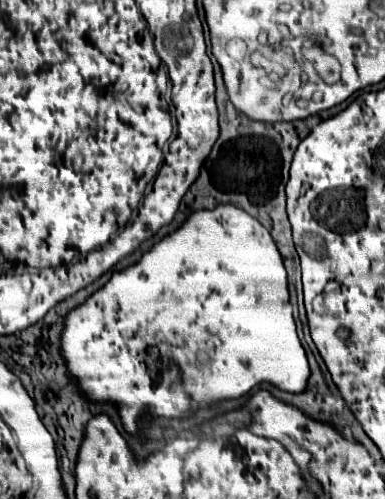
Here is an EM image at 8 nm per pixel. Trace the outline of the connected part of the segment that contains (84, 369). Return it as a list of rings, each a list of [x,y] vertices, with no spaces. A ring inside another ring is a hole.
[[[225,203],[221,207],[215,209],[201,209],[201,211],[193,211],[187,221],[173,233],[165,235],[159,243],[155,243],[147,253],[141,255],[139,261],[135,261],[131,267],[117,271],[111,275],[111,279],[103,285],[103,289],[97,289],[91,297],[87,297],[81,305],[73,307],[65,317],[63,317],[63,329],[61,329],[61,355],[67,363],[67,377],[77,385],[77,389],[85,395],[87,403],[113,403],[119,411],[121,421],[124,428],[129,433],[136,434],[139,431],[139,421],[143,419],[147,413],[151,417],[173,418],[176,406],[171,406],[170,393],[165,387],[158,385],[151,387],[149,381],[155,380],[155,374],[148,366],[145,360],[145,352],[155,352],[164,365],[167,356],[172,354],[177,360],[182,371],[182,384],[185,391],[189,391],[193,395],[193,399],[199,402],[217,402],[225,399],[239,399],[243,395],[249,393],[249,389],[261,385],[261,383],[271,383],[273,387],[277,387],[279,391],[285,393],[303,393],[309,387],[309,377],[311,377],[311,369],[309,369],[309,361],[305,355],[305,349],[297,337],[297,327],[291,315],[291,303],[289,303],[289,291],[287,291],[287,273],[283,267],[283,259],[277,251],[277,245],[271,237],[271,233],[257,223],[257,219],[253,219],[247,211],[241,211],[241,207],[233,207],[231,203]],[[229,311],[249,311],[249,317],[229,317]]]

